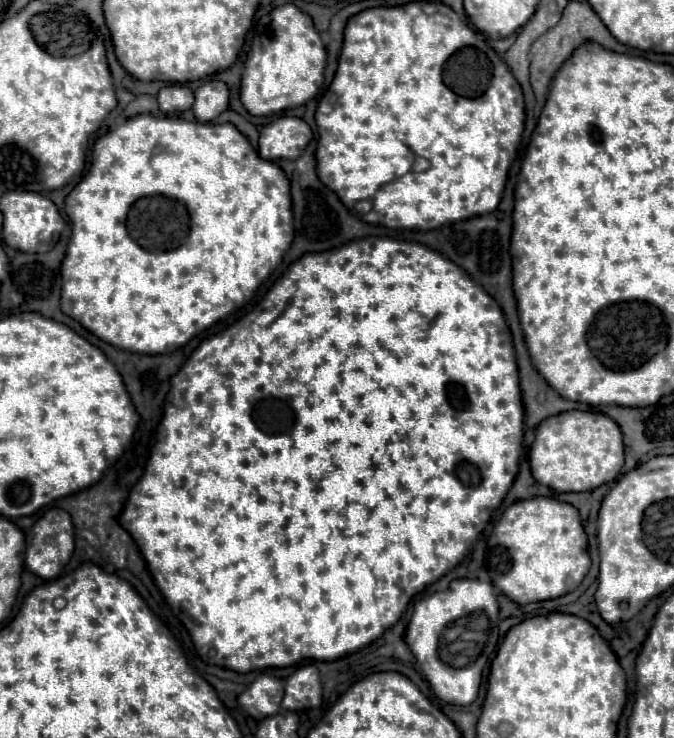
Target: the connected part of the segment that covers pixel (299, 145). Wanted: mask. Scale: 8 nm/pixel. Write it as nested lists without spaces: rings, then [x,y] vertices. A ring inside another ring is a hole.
[[[279,117],[261,129],[259,155],[267,161],[297,159],[311,137],[311,127],[303,119]]]

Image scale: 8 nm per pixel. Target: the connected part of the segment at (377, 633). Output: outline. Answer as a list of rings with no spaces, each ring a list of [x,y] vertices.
[[[375,236],[347,243],[339,249],[333,249],[333,251],[307,253],[307,255],[299,257],[297,261],[293,261],[289,265],[289,269],[281,277],[277,277],[277,281],[273,285],[271,285],[271,279],[267,277],[267,281],[263,281],[263,285],[259,285],[259,289],[255,289],[255,297],[251,297],[251,301],[247,301],[245,305],[241,305],[239,309],[235,309],[227,317],[219,319],[207,331],[211,335],[205,337],[193,349],[193,353],[185,361],[185,365],[171,377],[171,389],[169,389],[167,399],[165,399],[165,415],[163,415],[163,421],[157,429],[157,443],[151,451],[151,457],[149,457],[149,463],[145,467],[143,477],[139,479],[139,483],[133,487],[133,491],[129,495],[127,507],[121,515],[121,523],[131,533],[135,543],[139,545],[141,555],[145,557],[147,567],[149,567],[157,587],[165,595],[173,613],[179,613],[181,623],[187,627],[187,631],[189,631],[189,635],[195,643],[195,649],[205,663],[227,667],[227,669],[233,669],[233,671],[239,671],[239,673],[249,673],[249,671],[267,669],[267,667],[289,667],[289,665],[299,663],[303,659],[335,661],[335,659],[339,659],[339,657],[343,657],[351,651],[357,651],[357,649],[361,649],[361,647],[365,647],[371,641],[381,637],[389,627],[393,627],[399,621],[407,603],[417,593],[421,593],[427,585],[435,583],[447,571],[457,567],[471,553],[473,543],[477,541],[479,533],[485,529],[493,511],[501,505],[507,491],[511,489],[513,479],[515,479],[517,469],[519,469],[519,459],[523,454],[524,438],[524,408],[521,389],[519,389],[519,371],[517,371],[517,363],[515,363],[515,349],[513,349],[513,341],[511,341],[511,331],[505,323],[505,317],[503,317],[503,311],[501,311],[499,303],[493,297],[489,297],[485,293],[485,289],[479,287],[453,261],[449,261],[447,257],[439,255],[437,251],[416,242]]]

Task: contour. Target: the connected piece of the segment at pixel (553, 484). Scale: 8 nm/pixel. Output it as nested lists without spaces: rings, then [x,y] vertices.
[[[579,409],[559,413],[537,427],[529,463],[533,477],[557,493],[591,491],[619,477],[623,469],[623,435],[619,425],[603,413]]]

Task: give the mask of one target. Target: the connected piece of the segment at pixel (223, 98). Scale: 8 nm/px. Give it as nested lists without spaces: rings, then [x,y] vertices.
[[[207,81],[195,91],[193,113],[197,121],[207,123],[229,107],[229,89],[223,81]]]

